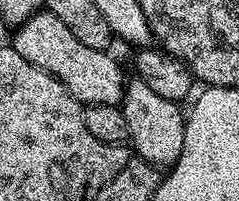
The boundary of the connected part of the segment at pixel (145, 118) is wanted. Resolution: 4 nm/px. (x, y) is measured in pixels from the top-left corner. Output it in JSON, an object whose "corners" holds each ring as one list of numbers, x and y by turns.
{"corners":[[131,79,126,82,121,108,125,115,127,141,134,156,156,167,170,167,185,147,185,113,176,102,156,95,144,81]]}

